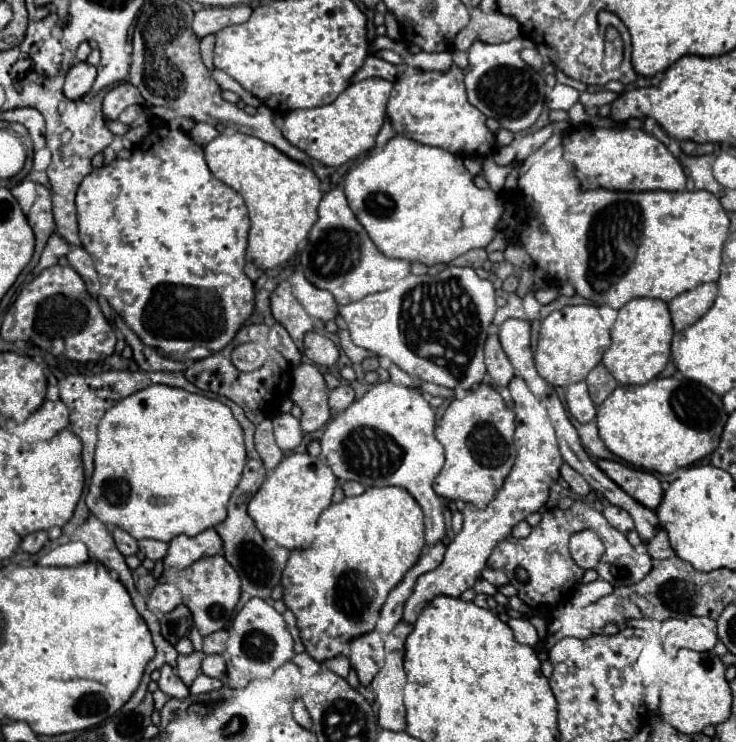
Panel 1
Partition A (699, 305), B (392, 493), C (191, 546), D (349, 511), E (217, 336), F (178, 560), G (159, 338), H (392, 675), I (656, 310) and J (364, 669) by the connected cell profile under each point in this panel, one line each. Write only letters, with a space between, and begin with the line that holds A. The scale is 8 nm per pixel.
A
B D
C F
E G
H
I
J

